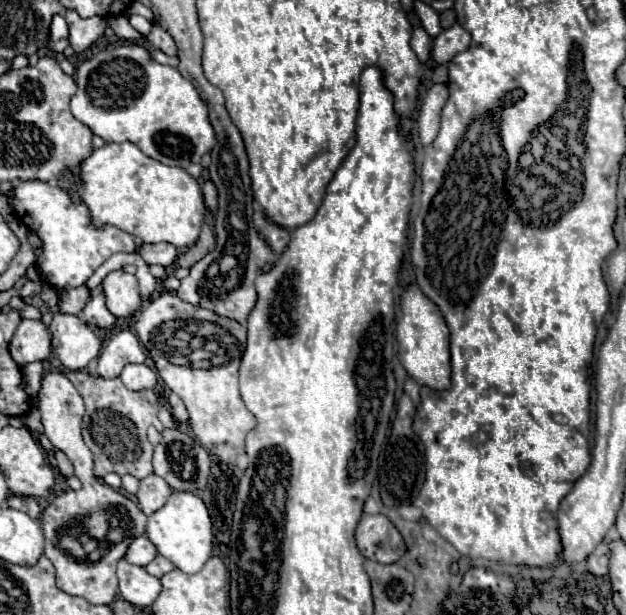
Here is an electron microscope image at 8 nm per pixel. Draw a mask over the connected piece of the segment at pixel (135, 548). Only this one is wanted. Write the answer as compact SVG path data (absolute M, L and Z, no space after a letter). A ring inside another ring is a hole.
M140 536L140 538L136 538L130 544L124 560L128 560L130 564L136 564L136 566L146 566L146 564L150 564L156 558L156 554L158 554L158 550L148 540L148 536Z

